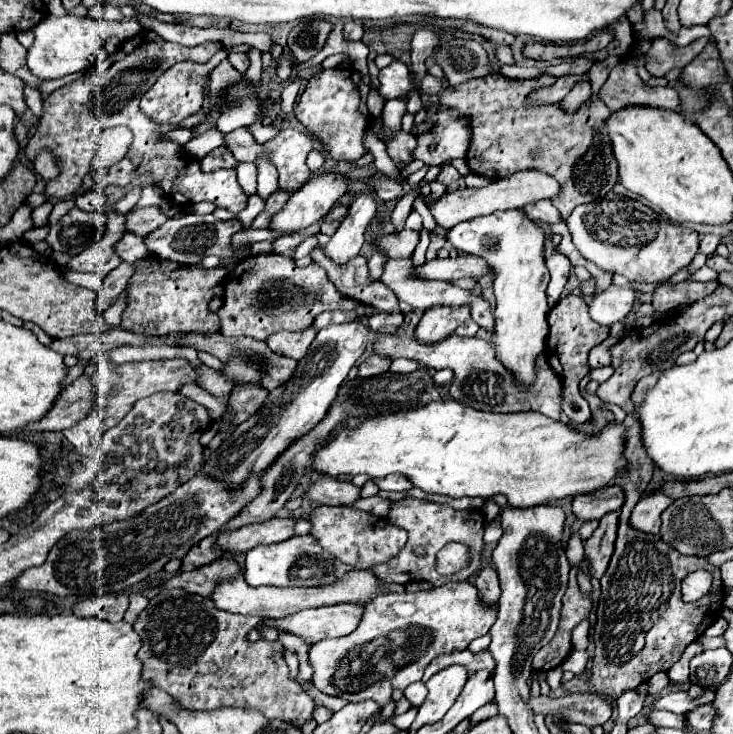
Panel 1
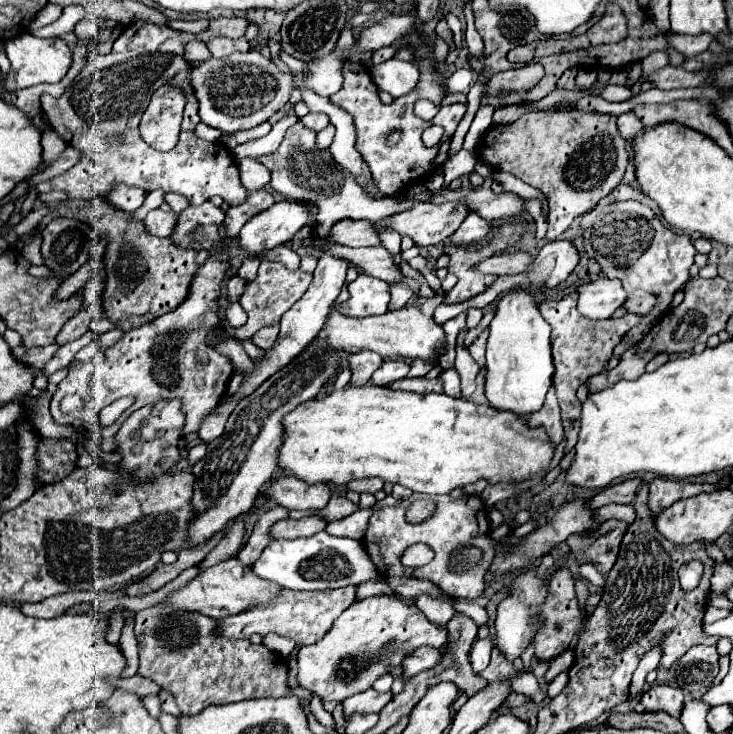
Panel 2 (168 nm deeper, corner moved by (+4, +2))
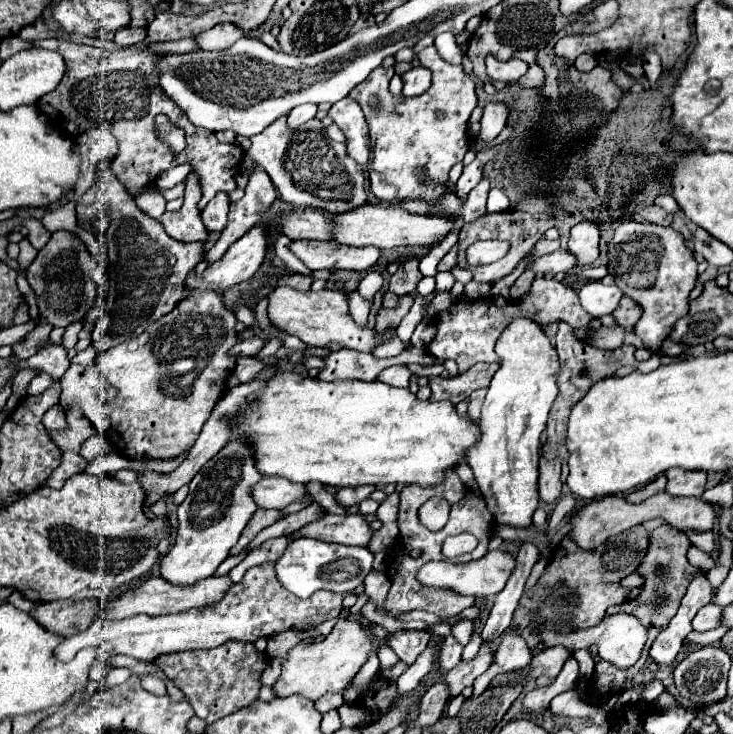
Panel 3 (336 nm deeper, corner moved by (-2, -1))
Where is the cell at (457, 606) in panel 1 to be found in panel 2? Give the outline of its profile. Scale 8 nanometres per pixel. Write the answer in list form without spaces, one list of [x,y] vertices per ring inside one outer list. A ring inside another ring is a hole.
[[[367,597],[363,601],[353,603],[343,615],[333,623],[333,627],[313,645],[303,645],[299,649],[299,673],[297,683],[309,691],[313,691],[321,701],[343,701],[355,693],[371,689],[373,681],[387,673],[389,665],[401,665],[403,657],[413,653],[421,645],[431,645],[441,649],[447,639],[447,629],[437,627],[427,621],[427,617],[417,609],[401,603],[395,597]],[[381,649],[387,651],[387,657],[381,657]]]

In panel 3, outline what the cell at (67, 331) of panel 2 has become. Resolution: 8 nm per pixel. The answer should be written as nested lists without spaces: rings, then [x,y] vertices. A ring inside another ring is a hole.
[[[53,344],[47,346],[45,350],[39,350],[35,356],[31,356],[29,360],[21,360],[15,355],[11,356],[11,364],[15,364],[17,370],[23,368],[39,368],[45,374],[53,376],[55,380],[59,380],[65,370],[69,368],[69,360],[67,360],[67,350],[63,344]]]

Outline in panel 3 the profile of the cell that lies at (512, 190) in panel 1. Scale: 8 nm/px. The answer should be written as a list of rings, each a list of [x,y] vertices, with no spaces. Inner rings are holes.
[[[361,206],[359,210],[351,210],[347,214],[337,214],[331,218],[335,222],[335,240],[349,246],[375,246],[381,250],[391,250],[399,246],[407,248],[431,248],[439,244],[453,228],[453,216],[419,216],[409,214],[399,208],[385,206]]]

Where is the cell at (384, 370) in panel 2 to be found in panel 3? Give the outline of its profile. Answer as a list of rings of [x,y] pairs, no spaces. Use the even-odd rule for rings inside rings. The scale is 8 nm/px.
[[[391,366],[379,374],[381,382],[397,388],[405,388],[409,384],[409,378],[411,378],[411,370],[407,366]]]

